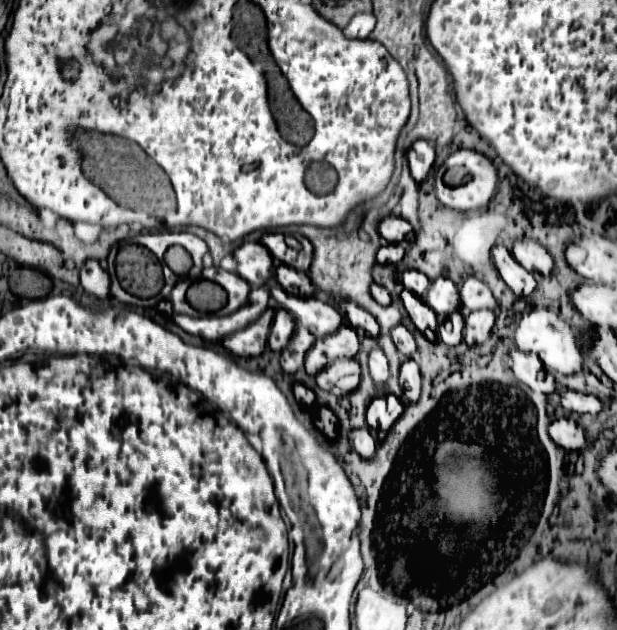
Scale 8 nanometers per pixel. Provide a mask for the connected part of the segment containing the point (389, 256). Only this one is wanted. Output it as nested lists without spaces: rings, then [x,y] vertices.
[[[390,243],[390,245],[386,245],[386,247],[382,247],[382,249],[378,251],[376,259],[378,259],[380,265],[396,265],[396,263],[402,261],[404,253],[406,253],[406,251],[404,251],[404,245]]]

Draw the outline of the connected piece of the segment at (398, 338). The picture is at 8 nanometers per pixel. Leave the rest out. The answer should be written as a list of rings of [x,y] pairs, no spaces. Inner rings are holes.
[[[398,325],[398,327],[392,331],[392,339],[394,339],[396,347],[400,349],[400,353],[404,353],[406,357],[410,357],[410,355],[416,351],[416,341],[414,341],[412,333],[410,333],[404,325]]]

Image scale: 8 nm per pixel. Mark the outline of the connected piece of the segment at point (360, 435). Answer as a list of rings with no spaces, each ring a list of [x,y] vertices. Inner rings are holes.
[[[354,429],[350,431],[350,443],[352,443],[352,449],[362,457],[362,459],[372,459],[374,453],[376,453],[376,443],[374,443],[374,437],[368,433],[368,431],[360,431],[360,429]]]

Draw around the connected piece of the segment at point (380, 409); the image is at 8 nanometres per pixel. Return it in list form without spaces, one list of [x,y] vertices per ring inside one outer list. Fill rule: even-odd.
[[[382,395],[376,397],[366,413],[366,421],[370,425],[370,429],[376,431],[376,439],[384,441],[384,437],[388,435],[388,431],[392,429],[392,425],[398,421],[398,417],[404,413],[404,405],[398,397],[394,395]]]

